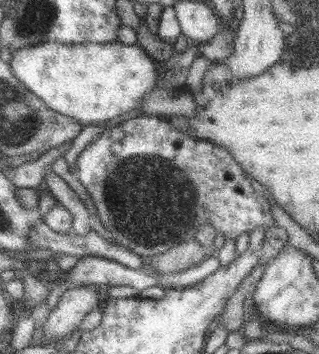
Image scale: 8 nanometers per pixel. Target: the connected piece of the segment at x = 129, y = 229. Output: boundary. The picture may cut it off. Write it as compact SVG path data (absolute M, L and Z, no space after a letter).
M154 115L139 116L138 118L133 118L122 121L116 128L111 128L109 130L103 130L95 141L91 142L89 146L79 154L76 164L76 172L74 175L78 178L79 182L83 185L85 190L91 196L92 201L98 211L98 215L101 218L105 228L111 232L115 240L121 242L126 248L129 248L133 253L143 256L143 258L152 258L156 255L161 255L169 249L175 246L189 241L191 238L195 238L196 234L200 231L200 228L212 222L212 225L217 229L219 234L222 234L226 240L229 238L234 238L235 241L241 234L250 234L256 228L264 226L270 229L275 225L275 216L273 216L273 208L271 208L271 203L266 197L263 197L259 193L256 184L253 183L249 177L246 176L243 167L235 160L235 157L231 155L231 151L219 147L211 143L210 141L201 140L199 141L195 137L187 136L187 134L181 134L179 130L173 128L173 126L166 120L166 118L158 117Z

